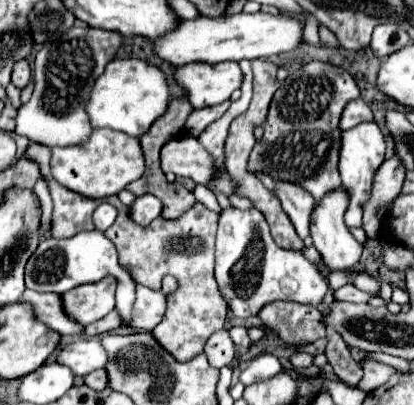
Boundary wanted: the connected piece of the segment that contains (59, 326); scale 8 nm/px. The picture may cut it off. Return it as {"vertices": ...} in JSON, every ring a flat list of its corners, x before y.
{"vertices":[[25,289,21,301,31,303,35,309,35,317,43,321,47,327,55,329,61,335,79,335,85,331,85,327,79,327,65,311,63,311,63,301,61,295,55,293,37,293,31,289]]}

